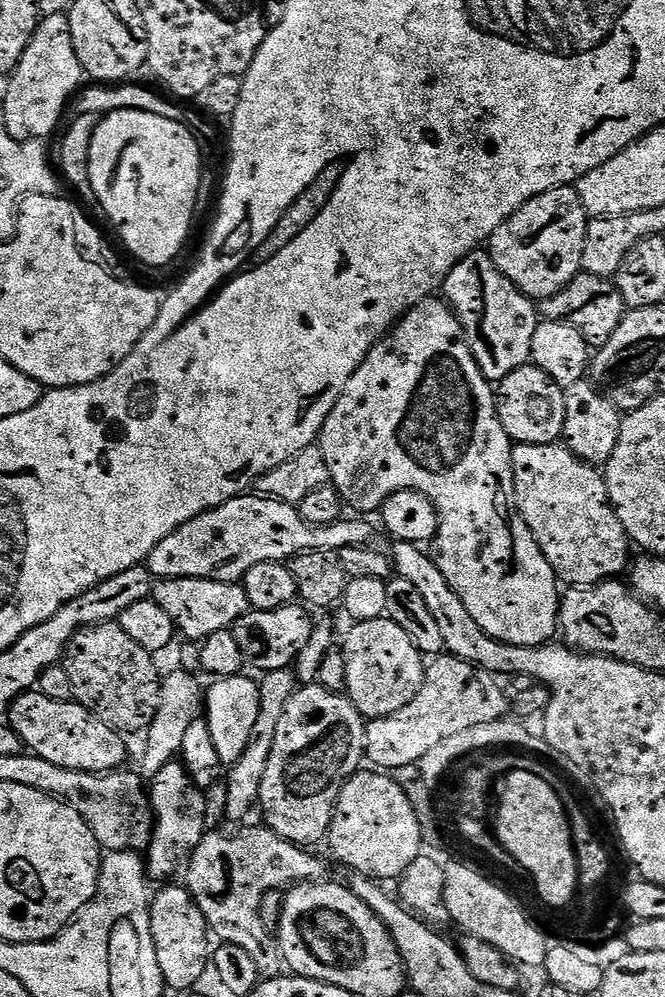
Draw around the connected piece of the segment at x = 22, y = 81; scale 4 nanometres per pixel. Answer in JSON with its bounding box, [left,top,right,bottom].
[2,15,85,141]

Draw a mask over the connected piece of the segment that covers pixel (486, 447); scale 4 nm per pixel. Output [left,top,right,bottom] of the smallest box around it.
[318,298,562,648]

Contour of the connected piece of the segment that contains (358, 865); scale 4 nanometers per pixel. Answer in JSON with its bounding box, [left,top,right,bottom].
[326,770,421,882]

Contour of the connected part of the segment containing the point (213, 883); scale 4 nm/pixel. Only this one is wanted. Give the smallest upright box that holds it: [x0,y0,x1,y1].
[186,826,324,977]

